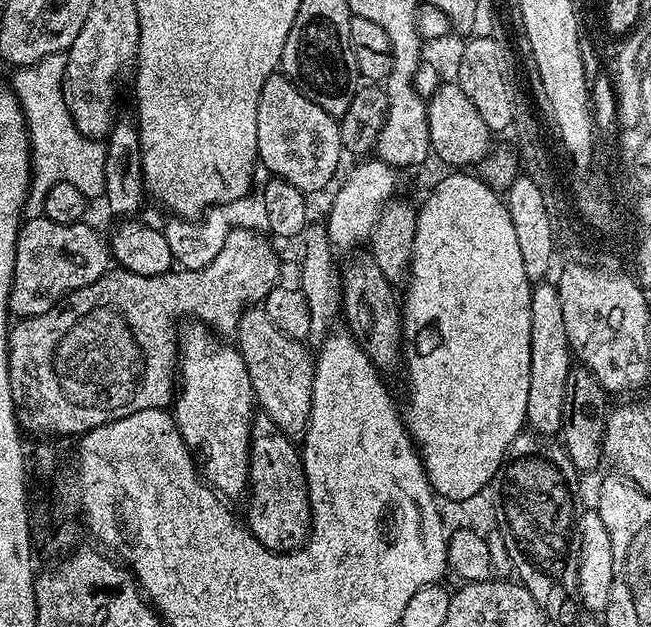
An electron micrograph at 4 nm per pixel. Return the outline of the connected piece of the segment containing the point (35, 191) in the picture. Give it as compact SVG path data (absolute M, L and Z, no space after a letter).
M55 52L36 64L13 71L10 87L24 111L24 126L28 130L28 147L32 154L32 185L24 203L24 216L29 220L44 215L44 199L50 186L70 182L89 198L103 197L106 186L105 145L99 139L83 136L72 121L62 94L66 74L66 55Z

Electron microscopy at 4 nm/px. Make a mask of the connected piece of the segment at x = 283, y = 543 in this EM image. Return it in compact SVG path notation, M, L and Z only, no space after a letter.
M263 414L257 415L252 422L250 434L250 446L248 447L248 520L246 527L252 533L252 537L259 544L266 546L272 552L293 552L301 548L308 539L308 533L312 527L312 507L308 501L308 483L304 473L304 462L299 447L270 418Z

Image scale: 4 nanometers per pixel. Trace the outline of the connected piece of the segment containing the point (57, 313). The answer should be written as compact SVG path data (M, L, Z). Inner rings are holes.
M233 226L226 238L226 246L218 250L214 262L197 272L187 270L173 270L165 276L147 276L146 274L134 274L123 270L109 270L102 278L90 282L90 286L76 288L68 293L64 299L59 300L46 314L26 316L17 319L11 325L8 334L8 369L10 370L10 390L16 403L16 419L23 431L28 432L53 432L56 436L73 436L79 438L85 432L94 430L103 424L114 422L118 418L126 418L130 414L138 414L138 410L154 410L155 408L167 409L173 403L174 393L178 388L178 336L176 340L176 320L183 316L199 322L205 329L211 330L217 337L232 338L236 335L236 327L242 318L245 308L259 305L270 294L270 290L276 287L280 276L280 260L272 249L273 241L267 235L259 236L248 228Z

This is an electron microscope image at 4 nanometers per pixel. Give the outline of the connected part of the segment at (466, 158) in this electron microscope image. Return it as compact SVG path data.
M441 83L439 90L433 96L427 97L428 125L430 126L430 146L432 156L440 159L444 164L452 164L453 169L468 170L479 165L480 161L488 155L494 144L493 133L489 132L486 122L482 122L482 114L462 94L459 83Z

